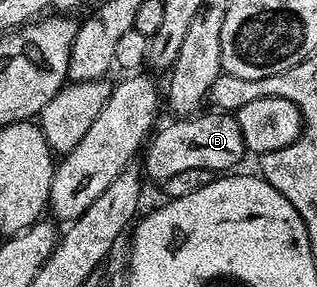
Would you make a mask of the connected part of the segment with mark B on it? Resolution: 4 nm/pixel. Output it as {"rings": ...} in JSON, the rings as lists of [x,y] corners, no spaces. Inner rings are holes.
{"rings":[[[230,113],[206,114],[175,118],[175,123],[170,123],[167,127],[159,126],[153,132],[144,149],[144,175],[147,180],[164,181],[176,173],[184,173],[184,169],[208,169],[215,173],[226,173],[237,168],[234,166],[242,158],[247,158],[248,152],[237,118]]]}

